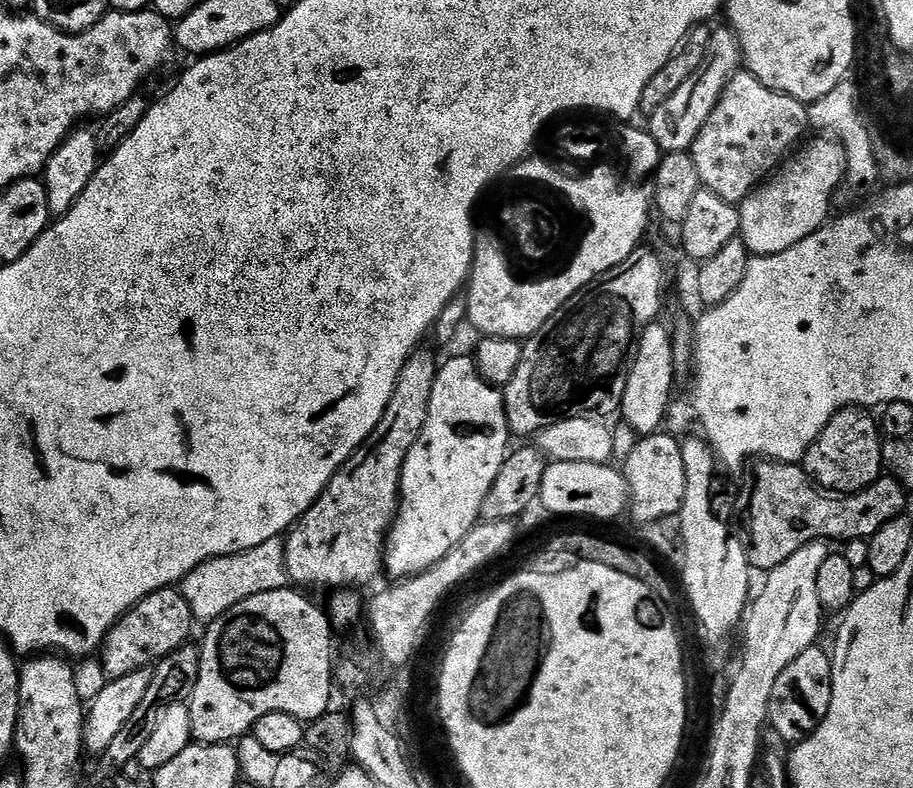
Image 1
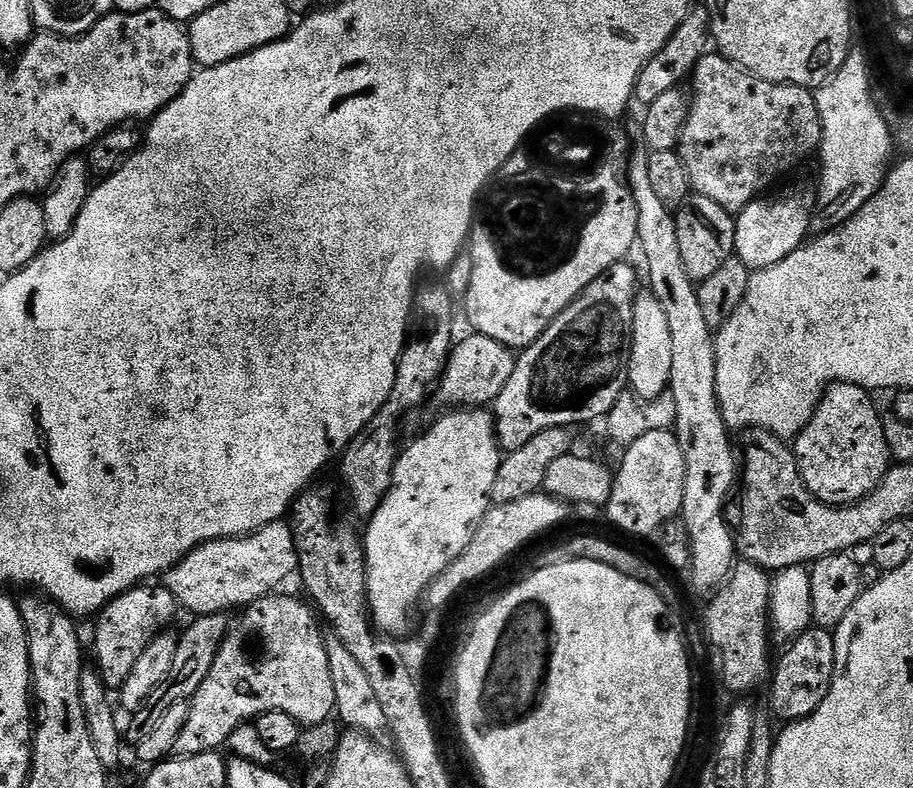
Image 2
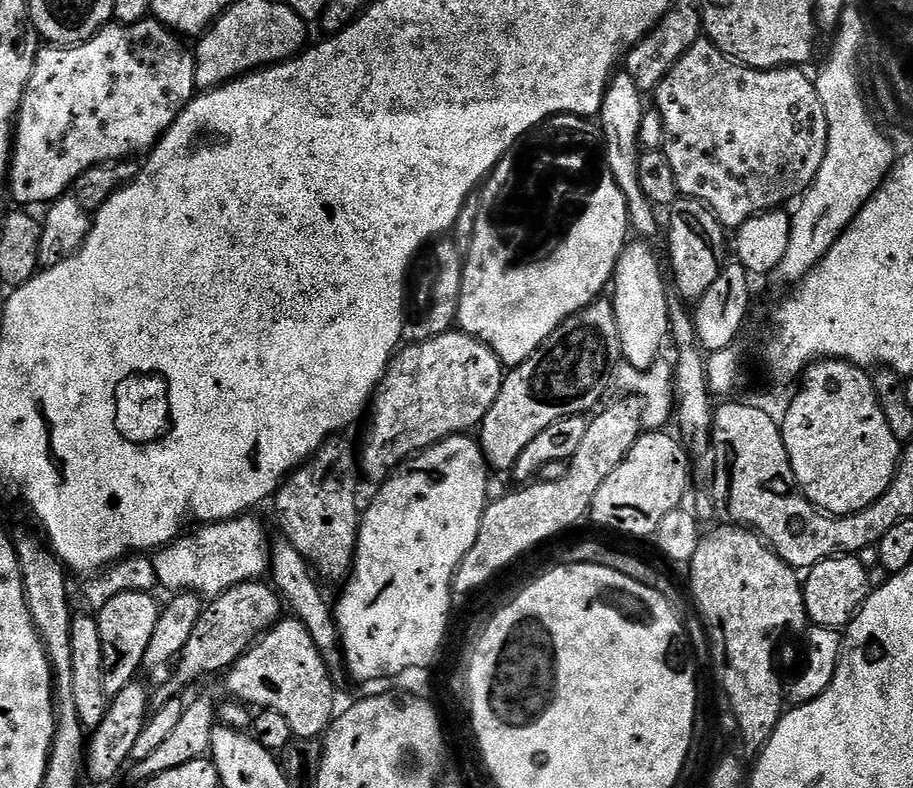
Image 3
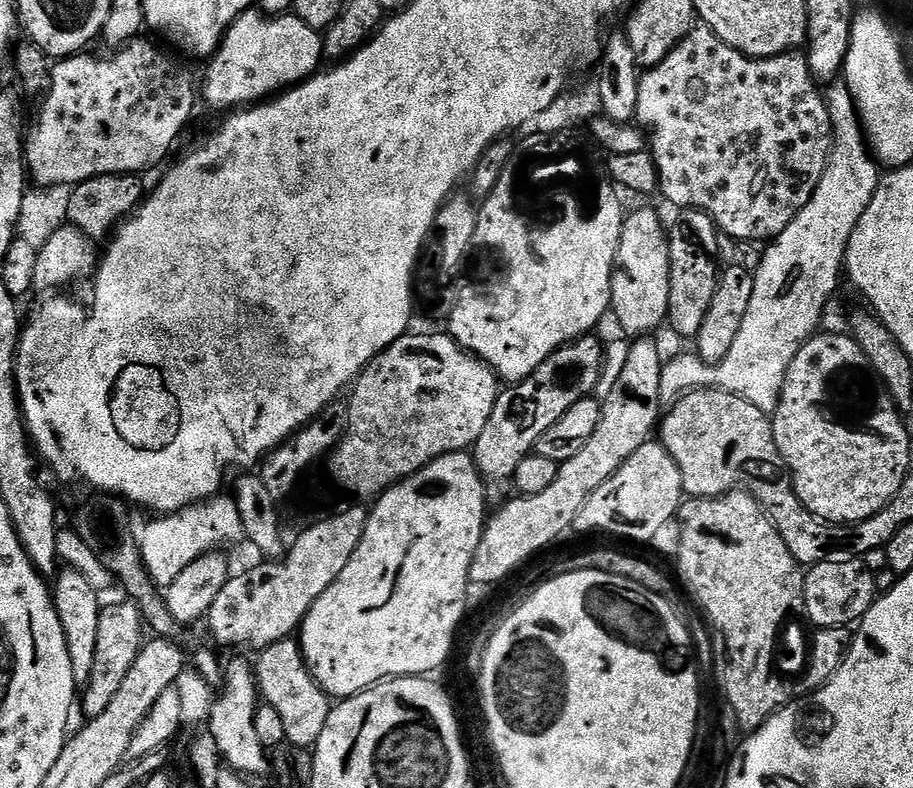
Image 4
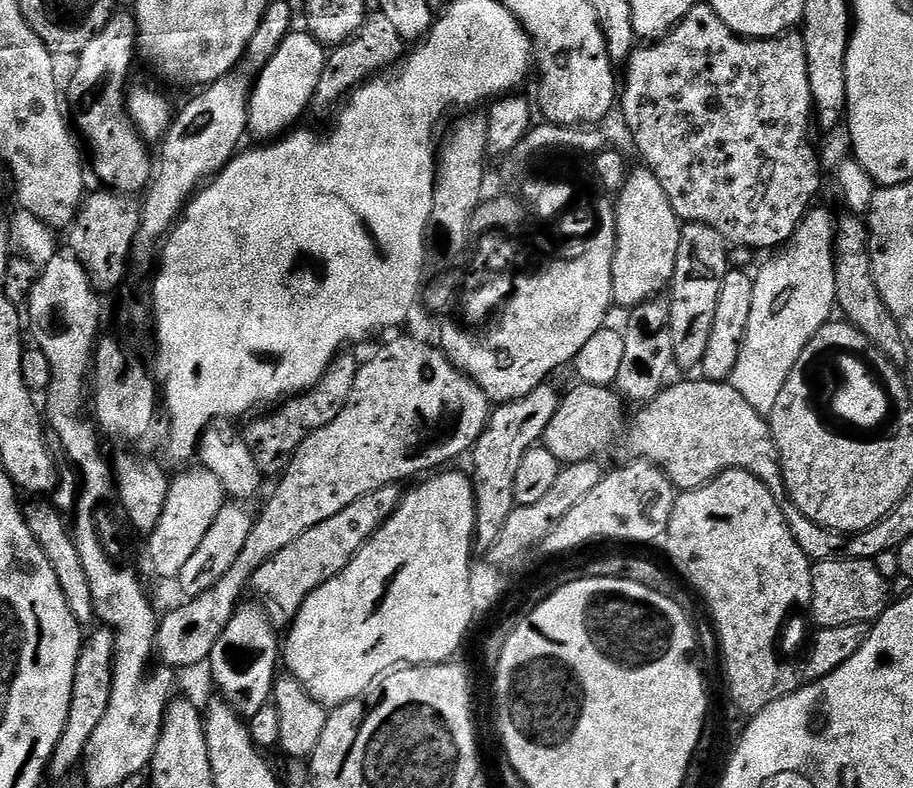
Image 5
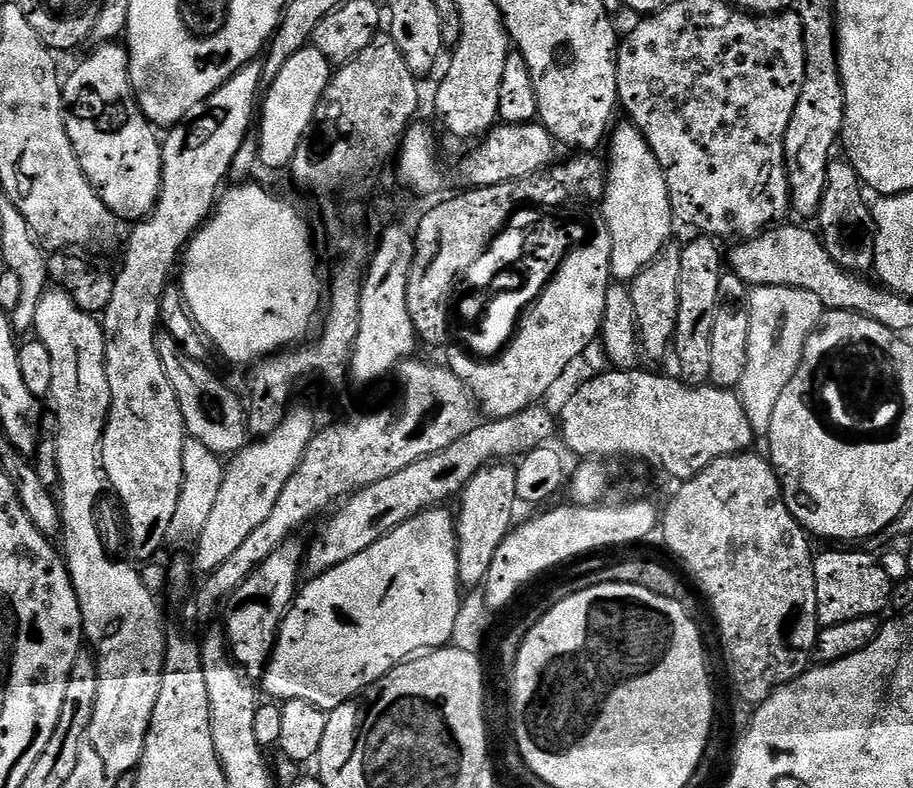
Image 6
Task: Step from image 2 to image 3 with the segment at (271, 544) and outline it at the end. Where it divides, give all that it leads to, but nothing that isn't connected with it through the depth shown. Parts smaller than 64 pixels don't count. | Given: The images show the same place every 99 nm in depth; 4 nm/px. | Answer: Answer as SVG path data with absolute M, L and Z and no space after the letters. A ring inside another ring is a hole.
M245 514L220 523L199 525L191 531L177 537L169 545L159 549L154 555L154 574L161 586L169 592L179 594L183 591L194 591L205 599L222 595L231 586L244 581L261 579L270 566L270 538L261 522L254 516Z

